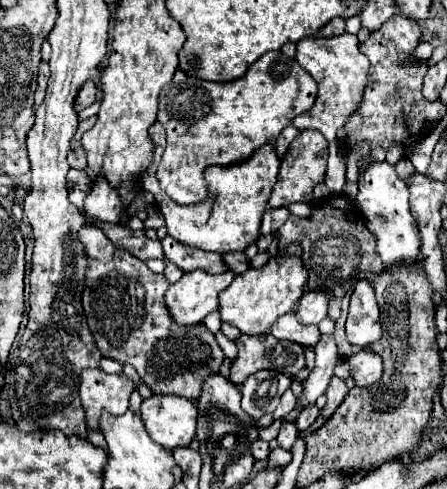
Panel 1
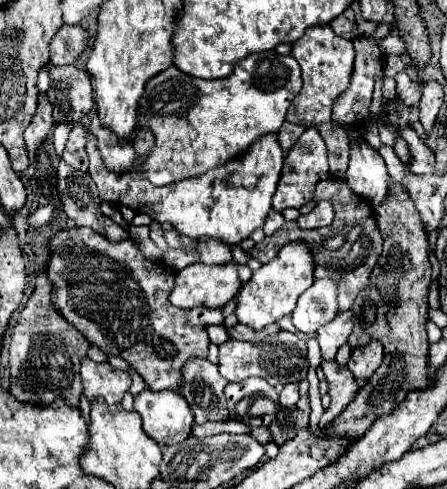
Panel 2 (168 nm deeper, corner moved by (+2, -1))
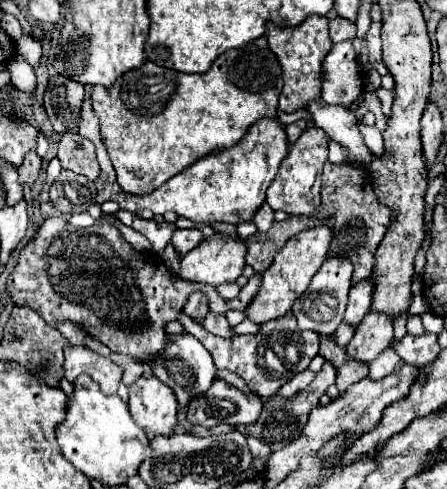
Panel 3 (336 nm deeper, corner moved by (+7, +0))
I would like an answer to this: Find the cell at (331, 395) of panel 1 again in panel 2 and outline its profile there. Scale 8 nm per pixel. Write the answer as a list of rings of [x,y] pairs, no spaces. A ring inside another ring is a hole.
[[[321,361],[321,369],[329,381],[331,407],[321,415],[319,427],[327,427],[337,415],[345,411],[345,407],[357,397],[359,385],[347,367],[341,367],[337,361]]]

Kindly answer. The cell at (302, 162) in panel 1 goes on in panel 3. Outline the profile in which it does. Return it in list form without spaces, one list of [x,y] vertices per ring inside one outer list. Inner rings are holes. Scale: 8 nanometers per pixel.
[[[308,126],[302,136],[290,146],[288,156],[282,160],[282,166],[278,170],[278,176],[270,184],[266,192],[266,202],[272,206],[272,210],[284,210],[286,214],[312,214],[312,206],[308,204],[310,190],[320,176],[320,170],[328,158],[328,136],[324,130],[316,126]]]

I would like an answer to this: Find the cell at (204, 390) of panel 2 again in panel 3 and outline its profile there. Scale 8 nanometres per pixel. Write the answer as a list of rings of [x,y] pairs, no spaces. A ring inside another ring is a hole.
[[[190,334],[174,336],[174,342],[164,352],[160,352],[156,362],[152,364],[152,370],[158,380],[162,380],[166,386],[174,390],[182,408],[188,408],[188,402],[192,402],[194,396],[202,396],[208,390],[208,386],[216,380],[216,366],[212,362],[210,352],[202,346],[200,340],[196,340]]]

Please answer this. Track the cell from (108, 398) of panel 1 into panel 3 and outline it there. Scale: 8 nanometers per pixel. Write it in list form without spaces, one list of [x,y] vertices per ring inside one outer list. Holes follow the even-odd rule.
[[[68,346],[68,350],[64,350],[64,356],[66,380],[74,382],[80,374],[88,374],[100,384],[104,394],[116,394],[122,382],[122,368],[116,366],[110,358],[98,356],[86,346]]]

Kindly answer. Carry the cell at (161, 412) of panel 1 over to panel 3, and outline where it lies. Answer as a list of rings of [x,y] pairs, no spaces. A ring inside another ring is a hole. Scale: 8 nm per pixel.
[[[154,376],[138,378],[130,386],[128,400],[134,422],[152,436],[172,434],[178,422],[178,400],[164,382]]]

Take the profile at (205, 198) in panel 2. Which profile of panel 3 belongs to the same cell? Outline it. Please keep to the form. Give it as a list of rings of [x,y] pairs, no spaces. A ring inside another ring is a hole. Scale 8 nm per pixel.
[[[90,100],[82,104],[82,122],[78,128],[78,134],[94,142],[96,146],[96,158],[100,162],[100,176],[94,180],[98,196],[96,202],[104,204],[106,200],[118,202],[120,210],[128,210],[132,214],[138,214],[140,210],[152,210],[154,214],[164,214],[168,210],[176,212],[182,218],[188,218],[196,224],[214,224],[214,222],[246,222],[252,220],[256,210],[266,200],[266,188],[274,180],[280,162],[288,154],[288,142],[284,126],[276,118],[264,118],[250,126],[246,136],[232,148],[226,148],[218,154],[208,154],[206,158],[200,158],[196,164],[188,166],[184,172],[176,174],[164,186],[156,188],[152,194],[124,194],[122,190],[112,192],[112,164],[108,162],[108,154],[104,150],[102,138],[100,138],[100,124],[90,108]]]

